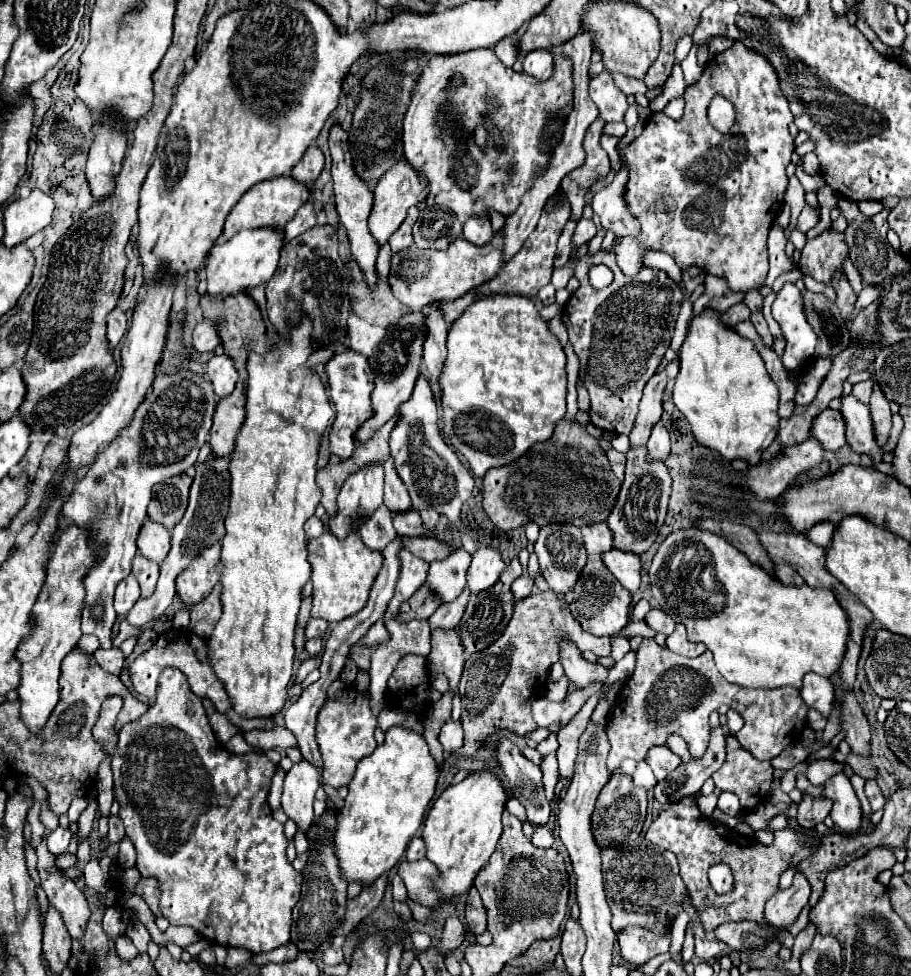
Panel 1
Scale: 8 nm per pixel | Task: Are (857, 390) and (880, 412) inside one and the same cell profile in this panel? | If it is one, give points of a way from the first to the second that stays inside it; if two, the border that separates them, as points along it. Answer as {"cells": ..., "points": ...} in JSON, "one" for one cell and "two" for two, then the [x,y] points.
{"cells":"two","points":[[869,405],[869,400],[874,390],[874,382],[871,380]]}

